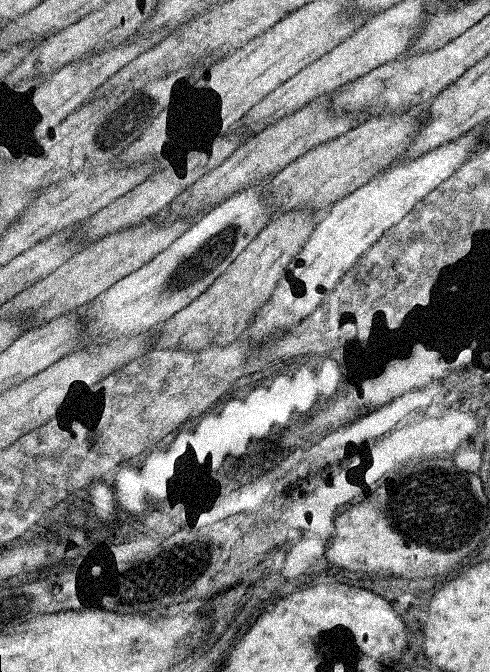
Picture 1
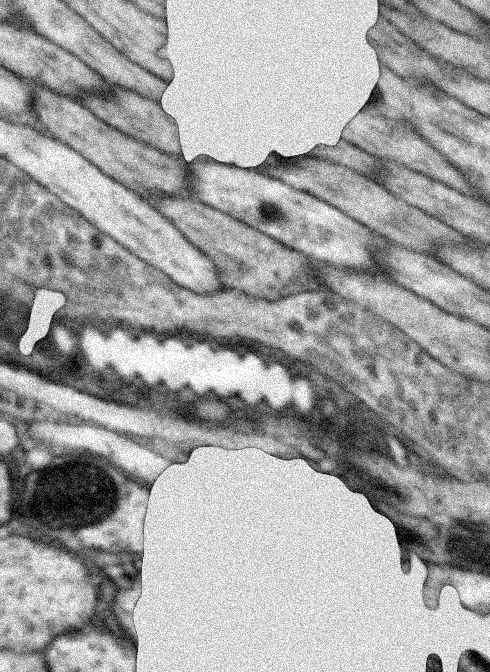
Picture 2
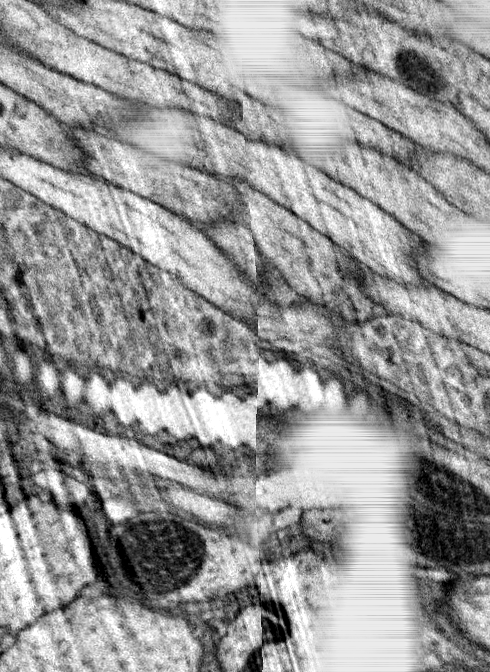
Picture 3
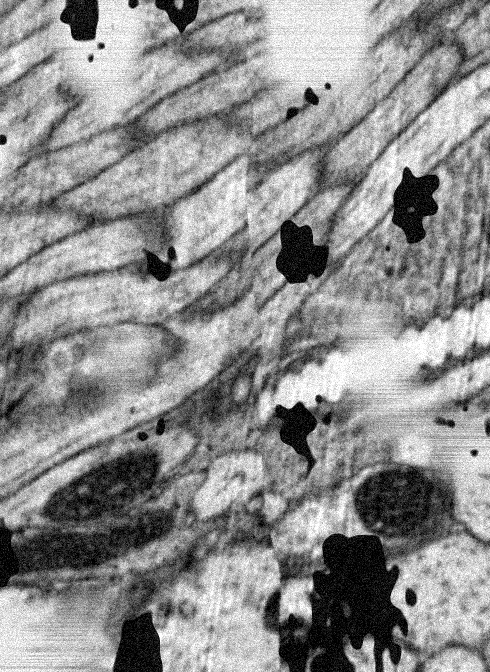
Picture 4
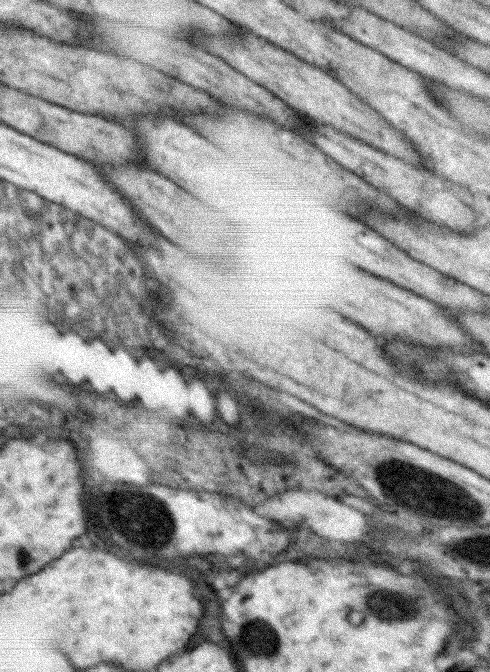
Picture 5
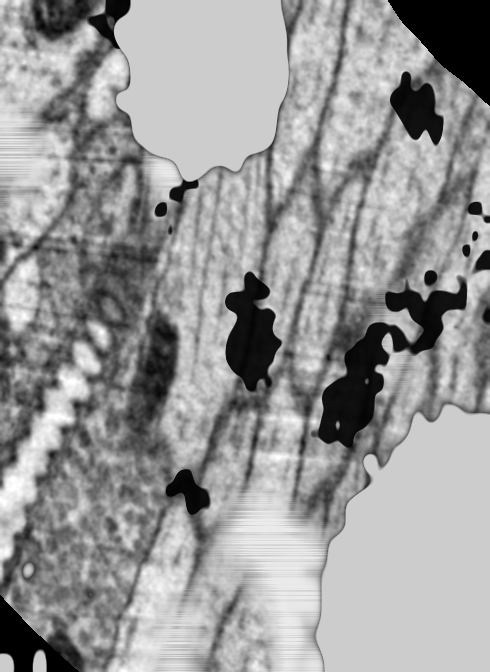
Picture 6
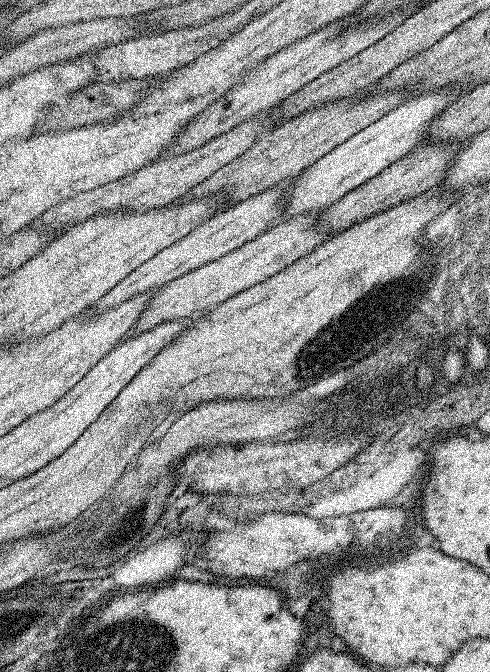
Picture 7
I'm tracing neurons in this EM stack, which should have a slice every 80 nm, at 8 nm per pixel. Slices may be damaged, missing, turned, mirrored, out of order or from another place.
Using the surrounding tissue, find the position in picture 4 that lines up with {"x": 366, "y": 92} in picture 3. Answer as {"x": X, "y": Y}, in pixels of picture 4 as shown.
{"x": 138, "y": 92}

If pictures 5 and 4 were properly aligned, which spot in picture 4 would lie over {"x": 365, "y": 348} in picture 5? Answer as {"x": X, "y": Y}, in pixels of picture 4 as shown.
{"x": 155, "y": 336}

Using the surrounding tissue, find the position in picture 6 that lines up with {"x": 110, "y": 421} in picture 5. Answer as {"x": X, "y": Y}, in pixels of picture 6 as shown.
{"x": 41, "y": 334}

